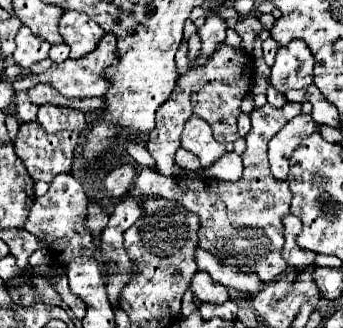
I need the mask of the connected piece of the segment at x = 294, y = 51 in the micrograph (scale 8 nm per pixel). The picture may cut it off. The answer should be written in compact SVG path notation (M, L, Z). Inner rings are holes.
M292 40L288 46L282 46L278 50L270 82L276 82L276 90L284 90L284 86L304 88L312 82L312 68L314 58L308 46L302 40ZM280 82L284 82L284 86L280 86Z

